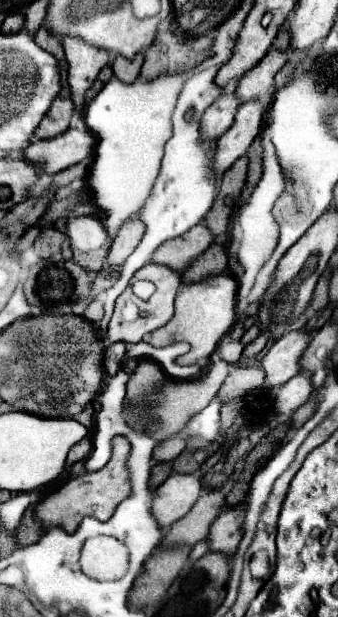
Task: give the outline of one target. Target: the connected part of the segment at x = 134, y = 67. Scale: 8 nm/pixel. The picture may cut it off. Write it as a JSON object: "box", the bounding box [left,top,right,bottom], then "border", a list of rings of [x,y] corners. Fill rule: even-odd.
{"box":[112,53,144,83],"border":[[[138,53],[134,59],[126,59],[122,55],[116,55],[114,57],[114,63],[112,63],[112,69],[114,69],[114,75],[124,81],[124,83],[134,83],[140,75],[140,67],[144,63],[144,55]]]}

